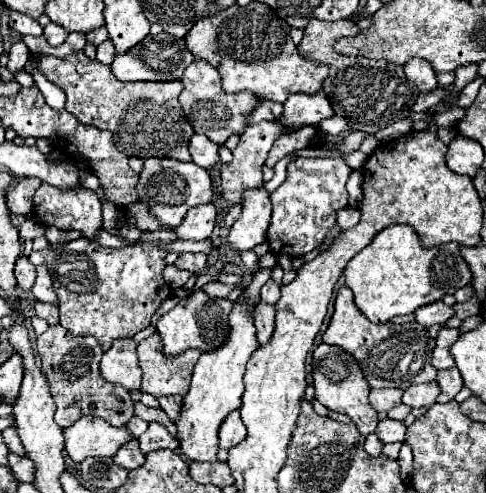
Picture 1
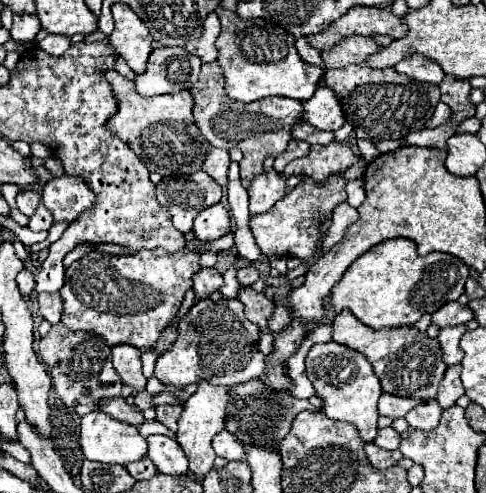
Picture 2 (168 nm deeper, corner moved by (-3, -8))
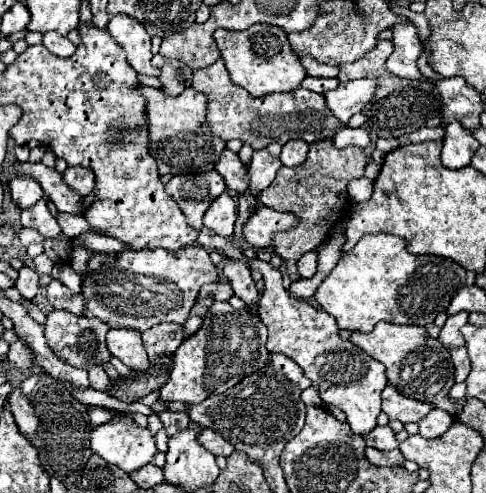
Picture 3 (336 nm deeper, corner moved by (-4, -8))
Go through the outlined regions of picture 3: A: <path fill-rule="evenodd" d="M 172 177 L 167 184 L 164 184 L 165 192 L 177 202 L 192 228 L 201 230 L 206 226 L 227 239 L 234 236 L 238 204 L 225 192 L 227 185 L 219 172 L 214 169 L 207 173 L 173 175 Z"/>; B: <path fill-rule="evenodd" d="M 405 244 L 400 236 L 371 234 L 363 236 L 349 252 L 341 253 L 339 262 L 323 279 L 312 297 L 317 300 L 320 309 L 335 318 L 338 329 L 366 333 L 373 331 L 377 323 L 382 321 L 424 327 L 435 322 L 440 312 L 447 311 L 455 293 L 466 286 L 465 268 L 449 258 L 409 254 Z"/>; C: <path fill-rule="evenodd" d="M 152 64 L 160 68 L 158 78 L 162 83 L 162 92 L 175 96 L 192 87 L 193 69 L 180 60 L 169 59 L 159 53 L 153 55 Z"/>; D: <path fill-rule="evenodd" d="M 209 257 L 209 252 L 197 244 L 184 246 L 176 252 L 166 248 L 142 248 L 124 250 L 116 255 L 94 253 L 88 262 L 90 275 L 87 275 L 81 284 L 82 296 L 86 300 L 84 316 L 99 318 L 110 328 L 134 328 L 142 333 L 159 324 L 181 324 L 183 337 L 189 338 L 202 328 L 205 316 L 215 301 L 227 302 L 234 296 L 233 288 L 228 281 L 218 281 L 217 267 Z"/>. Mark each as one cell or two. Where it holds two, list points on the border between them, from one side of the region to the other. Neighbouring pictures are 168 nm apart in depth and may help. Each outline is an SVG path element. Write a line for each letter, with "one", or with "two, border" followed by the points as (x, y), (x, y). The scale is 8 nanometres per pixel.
A: two, border (224, 192), (217, 195), (204, 212), (202, 217), (204, 225)
B: one
C: one
D: two, border (217, 282), (206, 283), (198, 291), (186, 320), (181, 324)

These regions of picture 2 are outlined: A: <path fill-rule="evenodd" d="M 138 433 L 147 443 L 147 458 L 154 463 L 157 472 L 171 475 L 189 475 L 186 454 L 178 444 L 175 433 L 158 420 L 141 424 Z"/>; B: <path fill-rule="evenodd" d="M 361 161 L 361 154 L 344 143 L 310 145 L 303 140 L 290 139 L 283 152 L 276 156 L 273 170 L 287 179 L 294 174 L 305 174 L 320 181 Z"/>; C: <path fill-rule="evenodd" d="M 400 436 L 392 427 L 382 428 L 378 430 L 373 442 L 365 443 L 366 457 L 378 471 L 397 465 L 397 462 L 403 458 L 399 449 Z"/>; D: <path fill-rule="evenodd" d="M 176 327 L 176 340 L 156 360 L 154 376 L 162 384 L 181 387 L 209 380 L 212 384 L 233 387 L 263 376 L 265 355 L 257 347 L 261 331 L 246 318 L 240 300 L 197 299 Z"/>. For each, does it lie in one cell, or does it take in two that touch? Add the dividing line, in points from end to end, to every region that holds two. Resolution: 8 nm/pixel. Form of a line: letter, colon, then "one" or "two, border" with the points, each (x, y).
A: two, border (174, 437), (164, 433), (151, 433), (144, 438)
B: two, border (311, 145), (305, 155), (292, 159), (283, 168), (281, 173)
C: two, border (372, 443), (383, 449), (398, 449)
D: one

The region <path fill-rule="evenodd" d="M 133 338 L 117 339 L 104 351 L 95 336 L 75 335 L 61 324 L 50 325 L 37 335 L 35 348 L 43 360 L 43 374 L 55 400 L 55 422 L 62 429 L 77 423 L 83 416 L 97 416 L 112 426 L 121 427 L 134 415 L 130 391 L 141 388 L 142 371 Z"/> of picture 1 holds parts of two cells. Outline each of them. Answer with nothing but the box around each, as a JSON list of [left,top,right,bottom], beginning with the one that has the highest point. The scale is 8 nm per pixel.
[[37,324,134,429],[100,338,142,391]]

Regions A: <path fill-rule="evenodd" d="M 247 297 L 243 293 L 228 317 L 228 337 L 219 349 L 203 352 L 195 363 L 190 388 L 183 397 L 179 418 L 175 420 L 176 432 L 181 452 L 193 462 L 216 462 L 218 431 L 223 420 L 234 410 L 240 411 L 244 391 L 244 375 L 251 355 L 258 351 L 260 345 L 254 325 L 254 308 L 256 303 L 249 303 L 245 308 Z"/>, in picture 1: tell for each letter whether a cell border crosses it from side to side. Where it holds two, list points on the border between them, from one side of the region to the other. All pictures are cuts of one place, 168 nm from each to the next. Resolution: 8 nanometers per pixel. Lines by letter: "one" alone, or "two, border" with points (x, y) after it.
A: one

